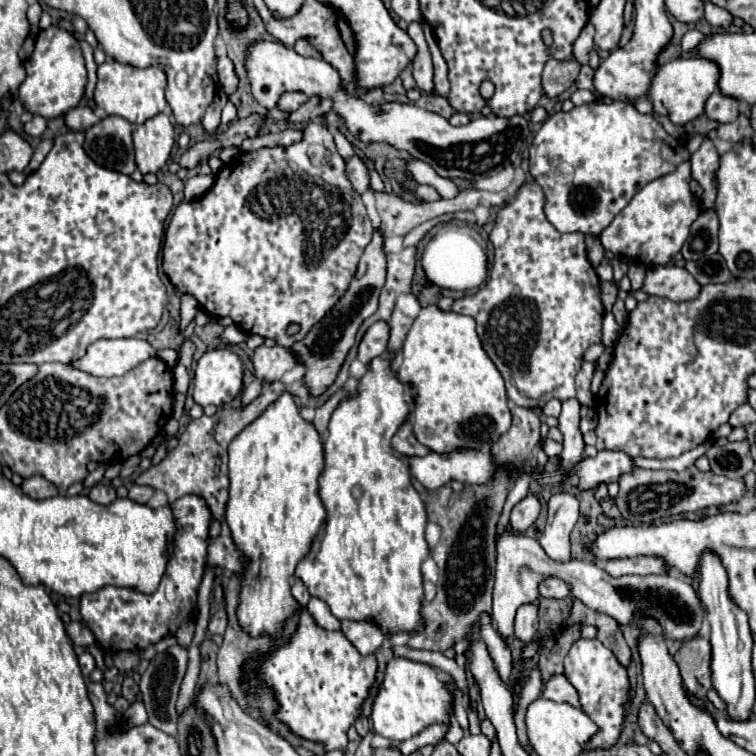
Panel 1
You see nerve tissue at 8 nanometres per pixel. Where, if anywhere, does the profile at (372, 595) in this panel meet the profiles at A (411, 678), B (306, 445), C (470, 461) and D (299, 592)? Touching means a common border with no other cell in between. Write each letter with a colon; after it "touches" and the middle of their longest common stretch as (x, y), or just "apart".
A: apart
B: touches (323, 506)
C: touches (409, 466)
D: touches (305, 586)

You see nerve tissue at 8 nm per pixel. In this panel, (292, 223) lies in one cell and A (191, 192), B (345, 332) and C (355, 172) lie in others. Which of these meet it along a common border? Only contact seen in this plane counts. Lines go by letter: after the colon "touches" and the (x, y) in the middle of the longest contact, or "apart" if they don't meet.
A: touches (203, 193)
B: touches (341, 297)
C: touches (349, 180)

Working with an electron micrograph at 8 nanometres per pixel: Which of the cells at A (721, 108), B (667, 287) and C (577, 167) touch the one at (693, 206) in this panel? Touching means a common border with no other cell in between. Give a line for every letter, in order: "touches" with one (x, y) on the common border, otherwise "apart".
A: apart
B: touches (657, 265)
C: touches (639, 190)

